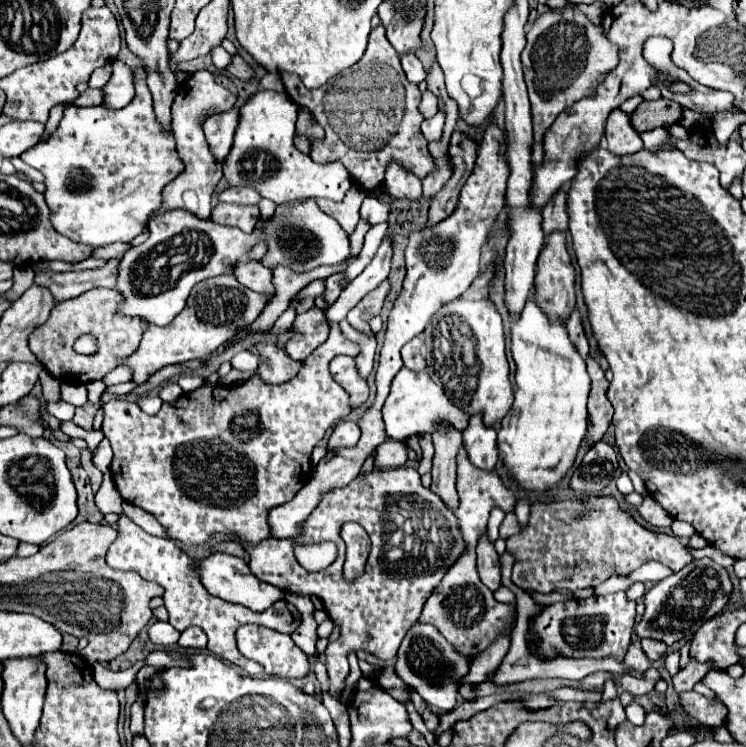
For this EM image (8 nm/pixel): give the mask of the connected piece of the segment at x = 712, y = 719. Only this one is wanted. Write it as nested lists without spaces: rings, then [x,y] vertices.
[[[681,692],[679,694],[679,700],[681,700],[681,706],[683,710],[697,718],[701,724],[705,726],[723,726],[725,724],[725,718],[727,718],[727,710],[723,706],[721,700],[707,700],[705,696],[697,694],[697,692]]]

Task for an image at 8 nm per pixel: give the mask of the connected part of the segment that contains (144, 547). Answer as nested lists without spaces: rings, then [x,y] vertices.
[[[105,474],[105,480],[103,480],[101,488],[95,494],[95,504],[101,512],[121,514],[121,518],[119,518],[119,538],[111,544],[111,548],[107,552],[107,564],[111,568],[117,568],[117,570],[135,571],[145,580],[153,580],[153,582],[161,584],[165,588],[165,598],[163,600],[165,600],[165,608],[169,612],[169,624],[173,628],[177,628],[177,626],[201,626],[203,632],[209,638],[207,650],[211,654],[215,654],[217,658],[221,658],[225,662],[231,662],[231,664],[239,666],[249,676],[255,676],[255,678],[261,676],[263,674],[261,666],[257,666],[255,662],[249,662],[247,658],[243,658],[239,654],[239,650],[235,646],[235,630],[239,626],[247,624],[247,622],[253,622],[253,624],[273,628],[277,632],[295,632],[299,622],[301,622],[299,610],[293,604],[285,602],[285,600],[275,602],[271,608],[267,608],[263,612],[253,612],[247,606],[231,604],[231,602],[225,602],[225,600],[211,600],[211,594],[207,594],[205,586],[201,586],[201,582],[195,576],[189,574],[189,570],[195,562],[193,558],[189,558],[173,540],[169,542],[165,538],[151,536],[147,532],[143,532],[139,526],[135,526],[133,522],[129,522],[129,518],[123,518],[123,510],[121,510],[123,498],[121,498],[121,494],[117,494],[117,488],[113,484],[111,474]]]

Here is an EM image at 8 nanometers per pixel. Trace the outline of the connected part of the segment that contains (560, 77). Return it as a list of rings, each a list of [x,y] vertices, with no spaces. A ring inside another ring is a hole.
[[[565,8],[565,10],[549,10],[535,20],[533,28],[527,32],[527,46],[521,54],[521,62],[523,62],[525,84],[529,90],[531,116],[533,116],[533,148],[531,148],[533,160],[531,164],[539,166],[543,160],[543,136],[549,130],[549,126],[571,104],[575,104],[583,96],[593,94],[595,84],[603,78],[603,74],[609,72],[613,66],[617,66],[619,54],[617,54],[617,48],[601,34],[601,26],[593,26],[579,10]]]

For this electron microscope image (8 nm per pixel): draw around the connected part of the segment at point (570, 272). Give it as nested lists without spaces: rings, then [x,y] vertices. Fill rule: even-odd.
[[[553,232],[547,236],[545,248],[537,260],[537,276],[535,276],[535,302],[537,306],[549,314],[551,322],[567,322],[569,314],[575,310],[575,268],[571,266],[571,258],[565,248],[565,234]]]

